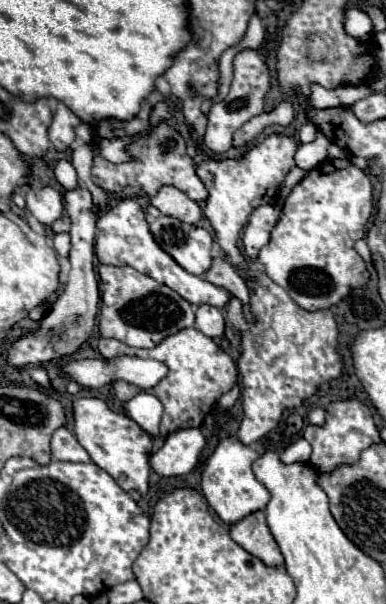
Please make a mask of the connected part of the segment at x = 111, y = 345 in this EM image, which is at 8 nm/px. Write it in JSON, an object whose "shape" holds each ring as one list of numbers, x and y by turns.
{"shape":[[182,329,176,335,160,341,154,349,134,349,116,339,100,339,98,349,106,359,116,359,118,355,134,355,140,359,156,359,168,367,166,379,150,389,150,393,154,393,164,405,160,437,166,437,184,427,202,427,204,417,214,409,220,395,228,393,238,381,238,369,232,357,198,329]]}

